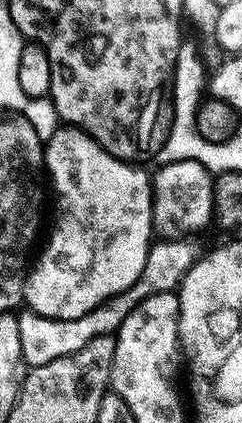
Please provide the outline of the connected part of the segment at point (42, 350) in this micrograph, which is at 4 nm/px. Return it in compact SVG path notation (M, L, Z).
M165 239L153 242L148 248L146 265L142 269L138 281L134 281L134 285L130 285L130 289L110 297L106 303L95 307L90 313L82 313L82 317L51 319L38 314L34 309L21 310L18 315L18 334L22 341L22 357L25 364L29 368L41 367L58 357L78 353L78 349L82 349L82 345L86 345L86 341L94 341L94 337L99 335L115 333L122 325L122 321L126 321L126 317L130 317L133 309L142 301L146 301L146 297L157 295L163 291L175 292L184 279L185 273L192 268L192 264L198 258L197 251L195 252L188 243L191 242L184 239Z

